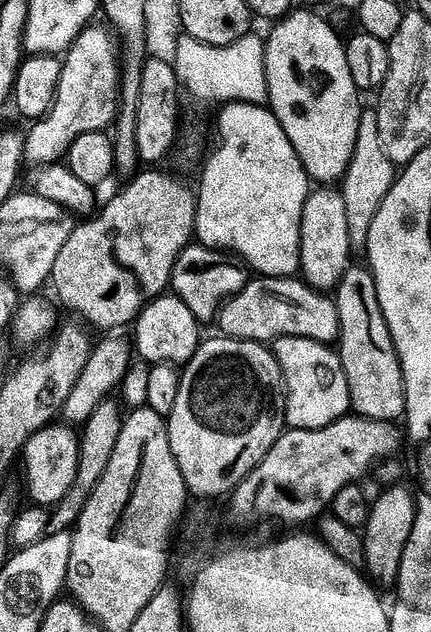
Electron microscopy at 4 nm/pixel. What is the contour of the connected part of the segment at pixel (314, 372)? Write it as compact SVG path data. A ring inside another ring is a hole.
M308 343L303 346L304 354L300 357L300 369L296 369L292 374L287 374L286 385L288 381L288 421L286 417L286 425L288 429L324 429L327 425L333 425L338 419L349 416L350 410L352 409L352 400L350 399L350 387L348 386L348 380L344 374L344 368L340 362L339 352L335 348L329 347L324 343Z

